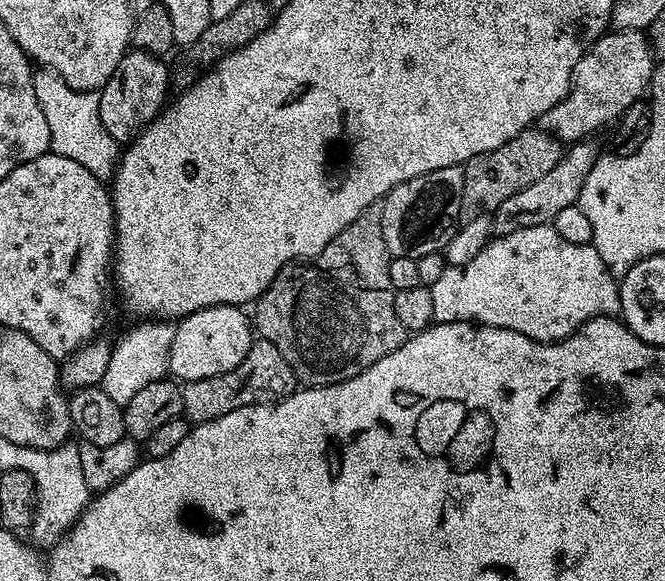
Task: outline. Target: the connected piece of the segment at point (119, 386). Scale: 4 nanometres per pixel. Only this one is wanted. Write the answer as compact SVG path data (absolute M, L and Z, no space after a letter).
M144 318L133 326L120 342L112 348L106 374L99 387L104 389L114 402L126 405L135 398L150 382L158 382L169 375L170 345L174 343L176 324L163 318Z

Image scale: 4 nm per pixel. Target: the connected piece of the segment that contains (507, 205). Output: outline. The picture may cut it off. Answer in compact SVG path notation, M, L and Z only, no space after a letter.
M576 142L569 148L572 149L569 152L567 149L561 155L554 170L542 174L542 178L538 178L534 186L526 186L526 190L506 198L506 202L502 202L502 206L498 206L495 212L491 213L492 231L496 236L514 234L514 230L522 230L526 226L552 224L561 210L566 210L566 206L579 201L580 191L586 182L586 174L590 174L594 162L598 159L598 151L596 152L592 142Z

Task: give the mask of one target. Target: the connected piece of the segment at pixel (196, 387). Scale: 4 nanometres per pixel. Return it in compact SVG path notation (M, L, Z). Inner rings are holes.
M263 338L257 339L252 348L226 374L218 374L214 378L189 380L182 388L182 402L184 403L183 417L189 425L205 424L214 418L222 418L222 414L230 414L230 410L238 410L242 406L256 404L277 404L297 391L298 381L296 370L278 354L278 346L274 346Z

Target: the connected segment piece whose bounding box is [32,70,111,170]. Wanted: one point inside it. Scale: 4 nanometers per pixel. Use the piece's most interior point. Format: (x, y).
(76, 130)

